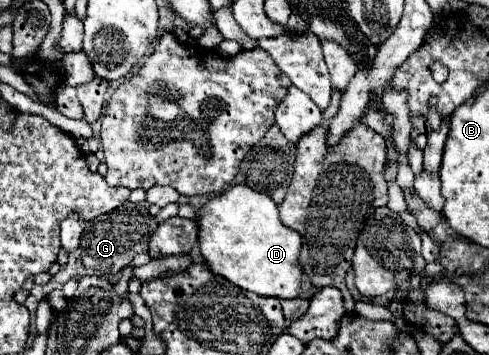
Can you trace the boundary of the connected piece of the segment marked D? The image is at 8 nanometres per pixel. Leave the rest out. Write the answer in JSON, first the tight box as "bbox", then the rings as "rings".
{"bbox":[198,185,302,299],"rings":[[[234,185],[208,201],[198,217],[200,253],[208,267],[232,281],[240,289],[264,297],[296,299],[302,287],[300,235],[286,227],[278,215],[276,203],[248,185]]]}

